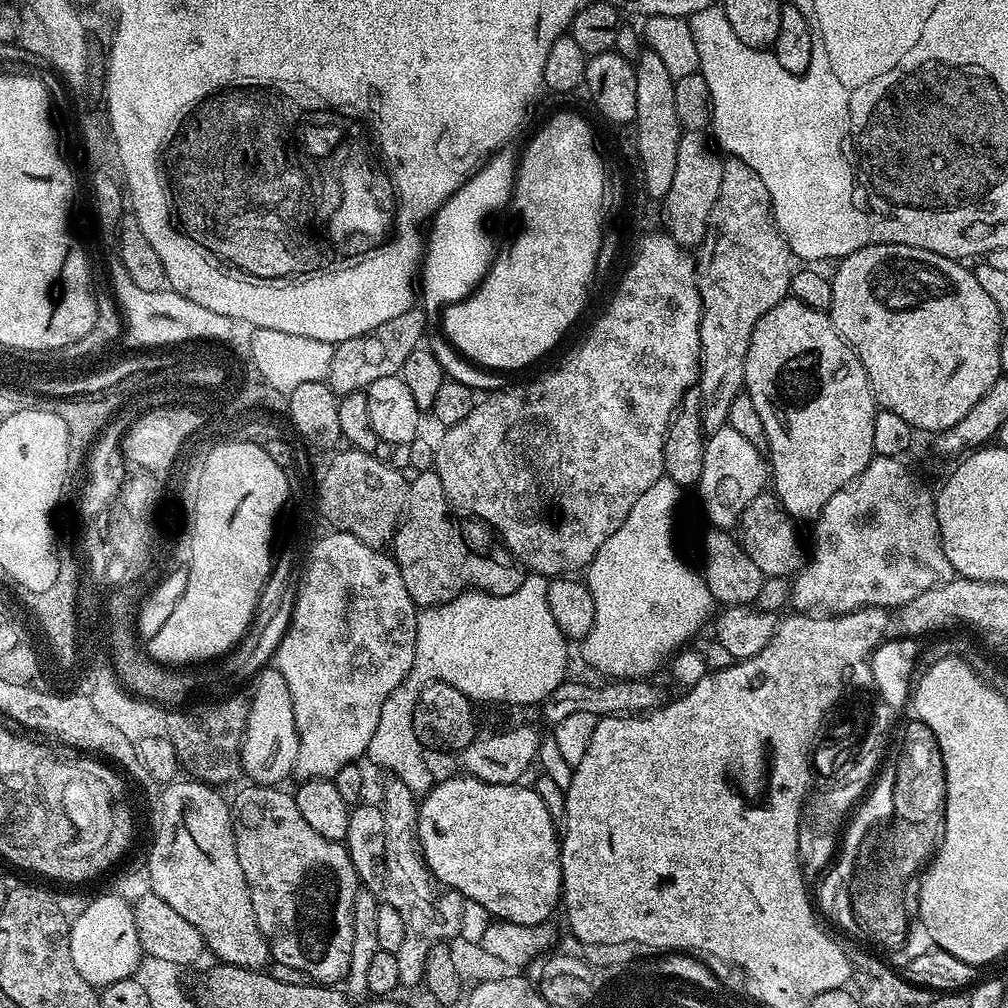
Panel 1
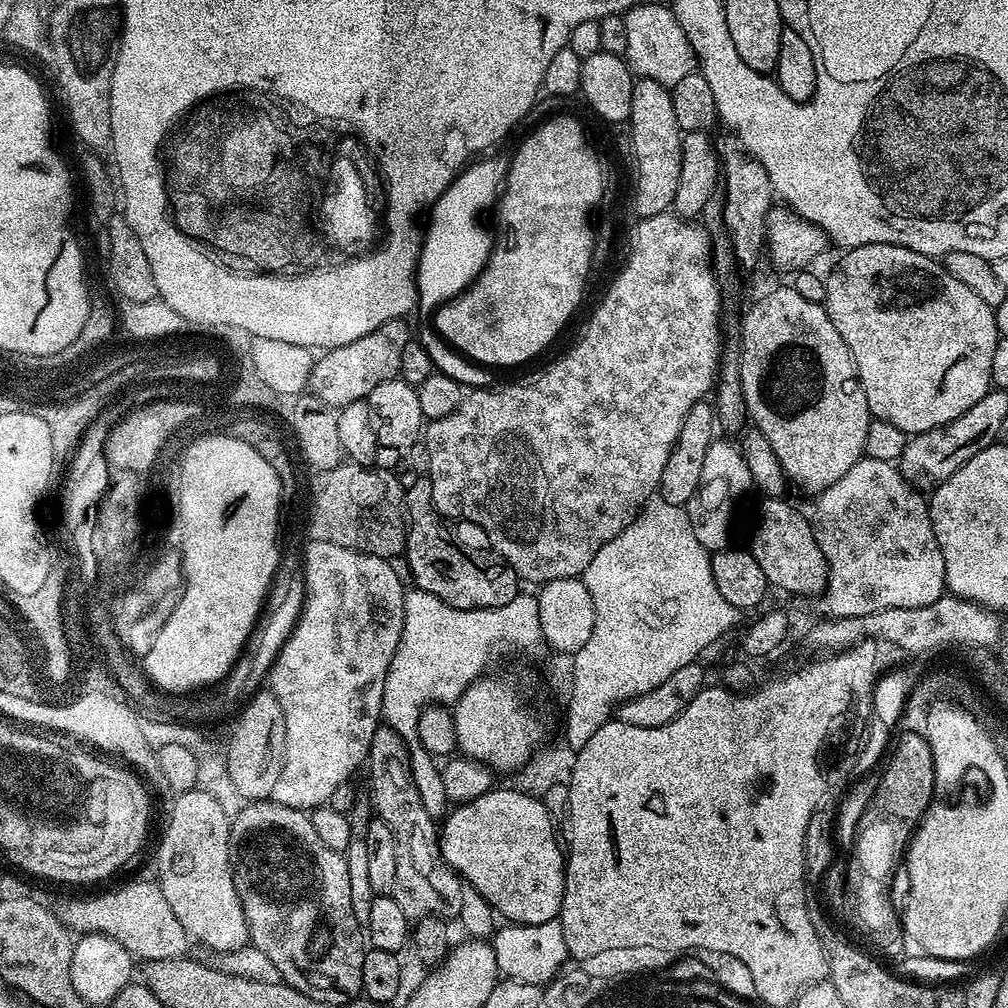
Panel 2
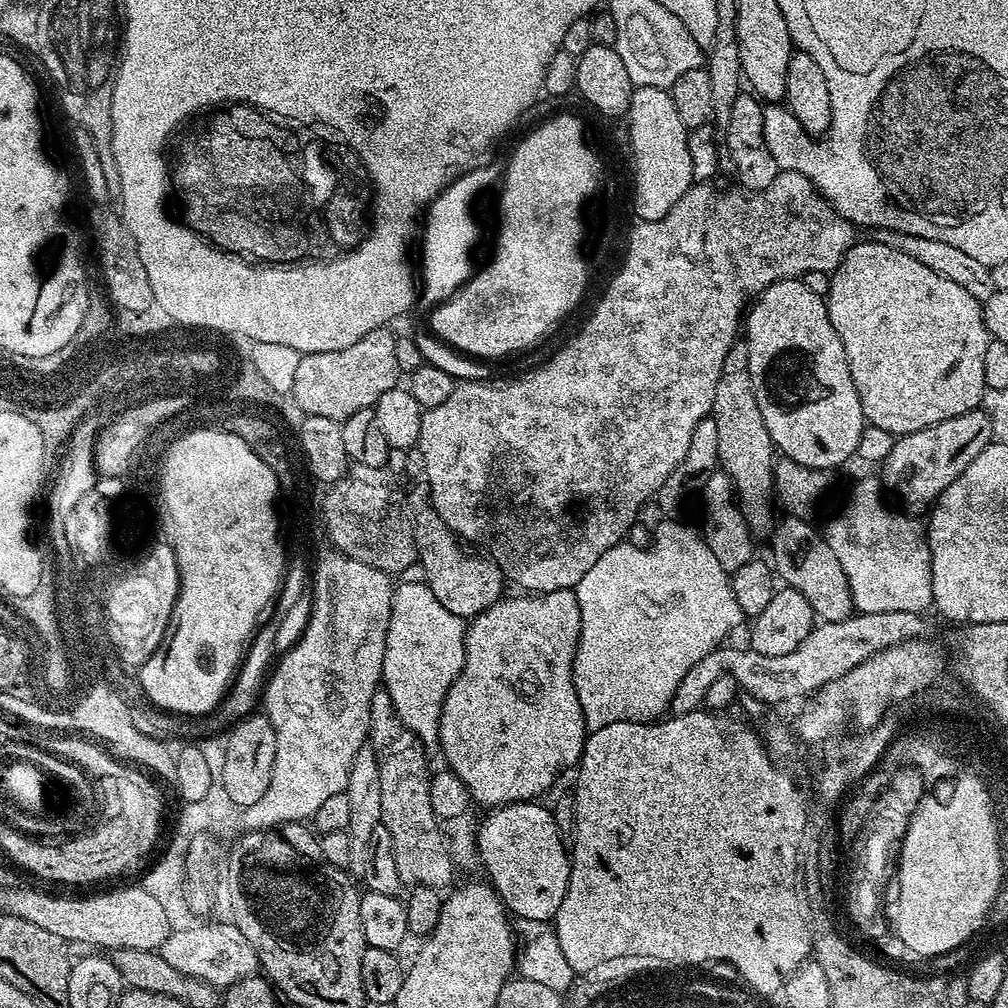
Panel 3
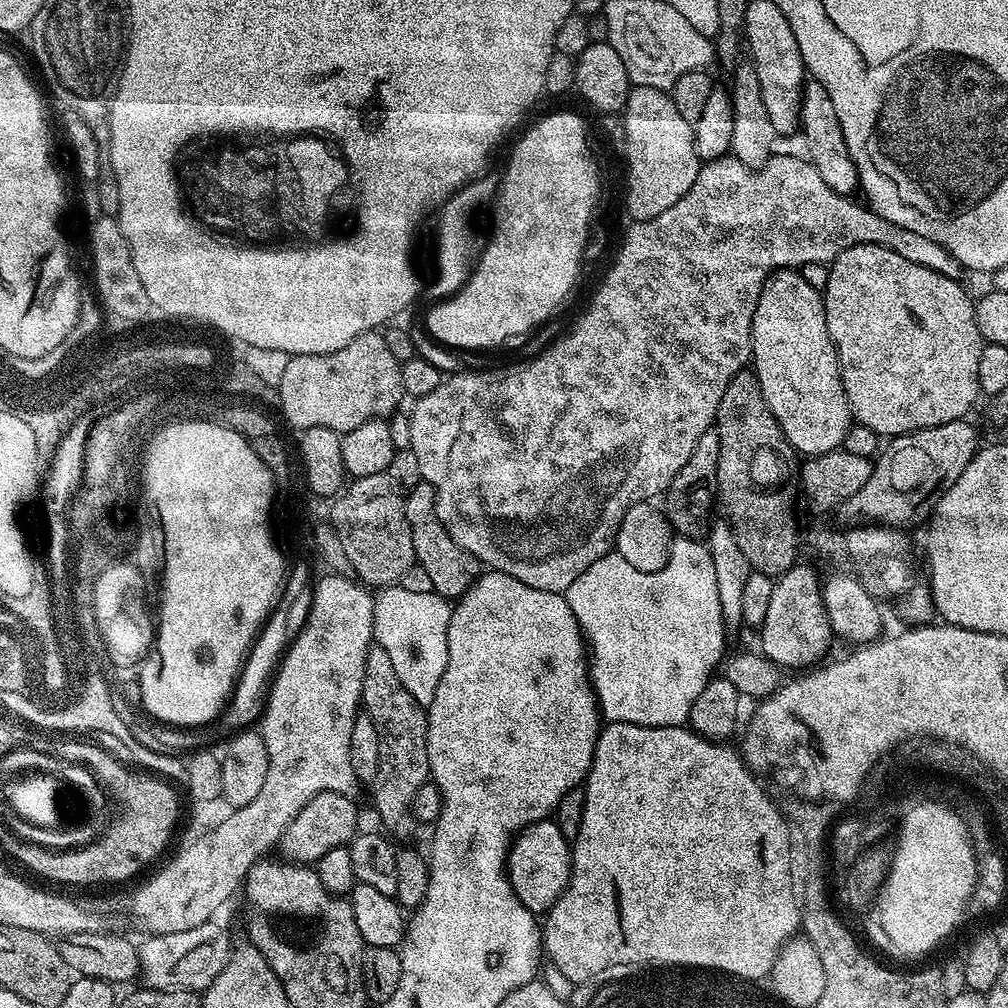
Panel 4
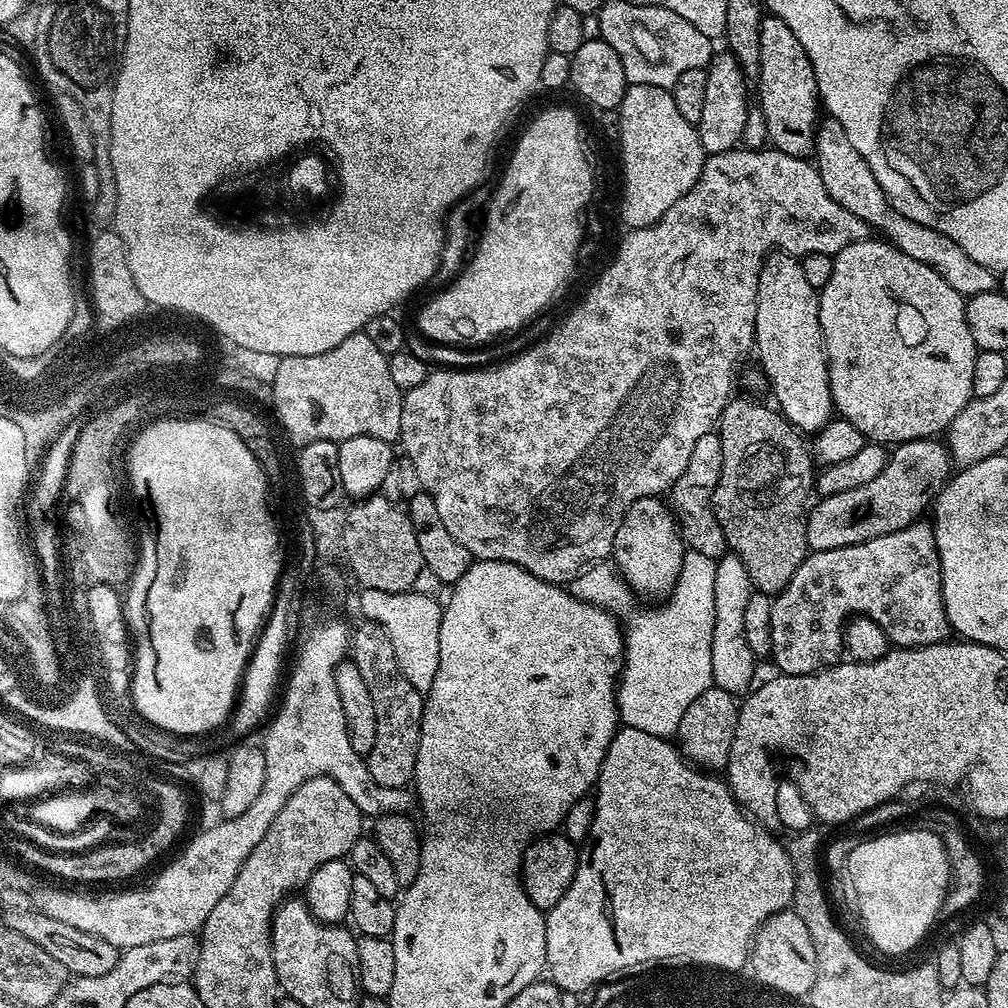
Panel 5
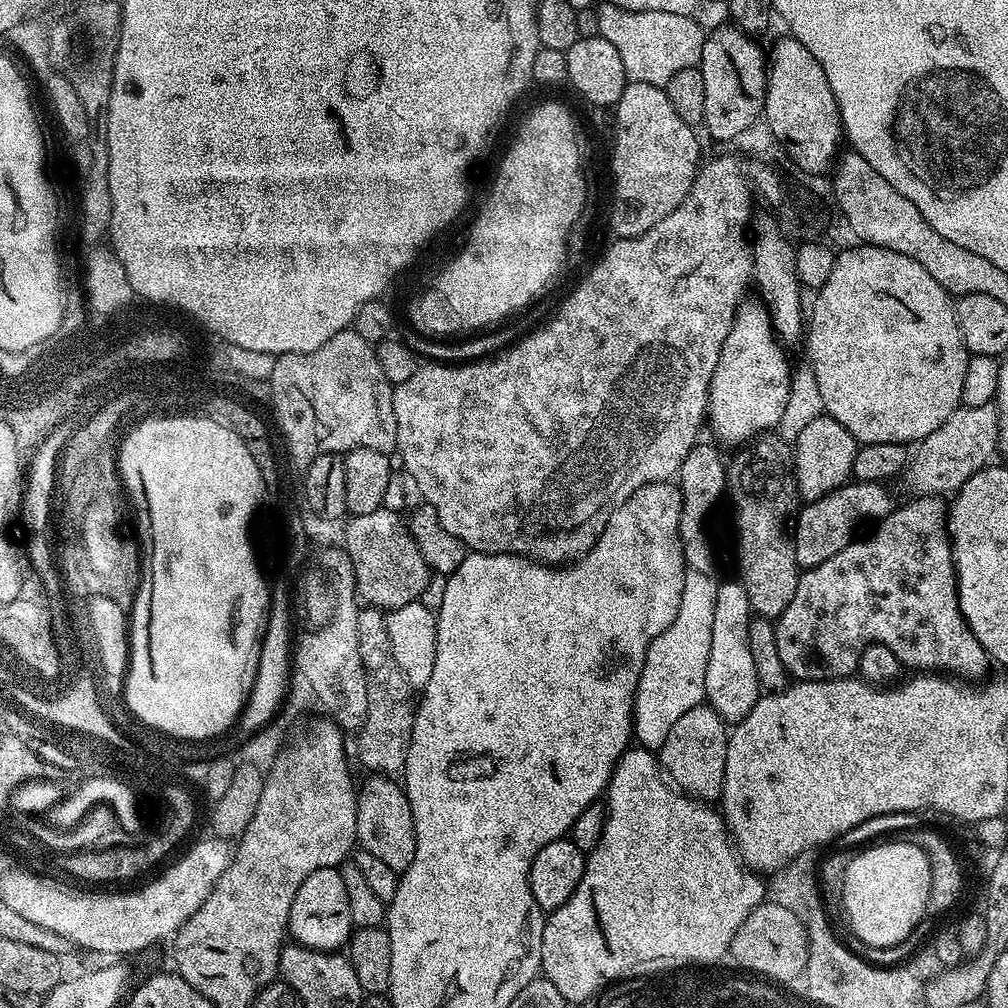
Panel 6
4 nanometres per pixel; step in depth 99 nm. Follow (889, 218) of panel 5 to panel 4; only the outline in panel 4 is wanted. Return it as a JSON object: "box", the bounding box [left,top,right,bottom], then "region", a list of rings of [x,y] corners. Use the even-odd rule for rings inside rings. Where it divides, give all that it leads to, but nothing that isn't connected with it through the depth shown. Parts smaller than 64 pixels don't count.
{"box":[799,79,860,197],"region":[[[809,79],[803,85],[800,93],[800,127],[799,131],[804,132],[804,144],[808,147],[807,159],[812,161],[814,170],[822,174],[822,182],[830,186],[840,196],[851,197],[852,191],[857,191],[860,179],[856,173],[856,163],[852,160],[850,150],[846,146],[844,128],[840,125],[838,110],[834,110],[834,101],[826,91],[822,82]]]}

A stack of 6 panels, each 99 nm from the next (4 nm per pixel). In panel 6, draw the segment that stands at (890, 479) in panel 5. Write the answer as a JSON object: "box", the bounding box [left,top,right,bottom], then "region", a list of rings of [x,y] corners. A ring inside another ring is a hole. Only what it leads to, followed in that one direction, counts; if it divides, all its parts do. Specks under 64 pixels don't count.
{"box":[793,482,894,569],"region":[[[849,482],[822,498],[807,501],[794,516],[793,544],[801,569],[816,568],[826,562],[826,558],[834,558],[838,550],[850,546],[861,533],[891,515],[894,502],[884,488],[887,487],[883,483]]]}

